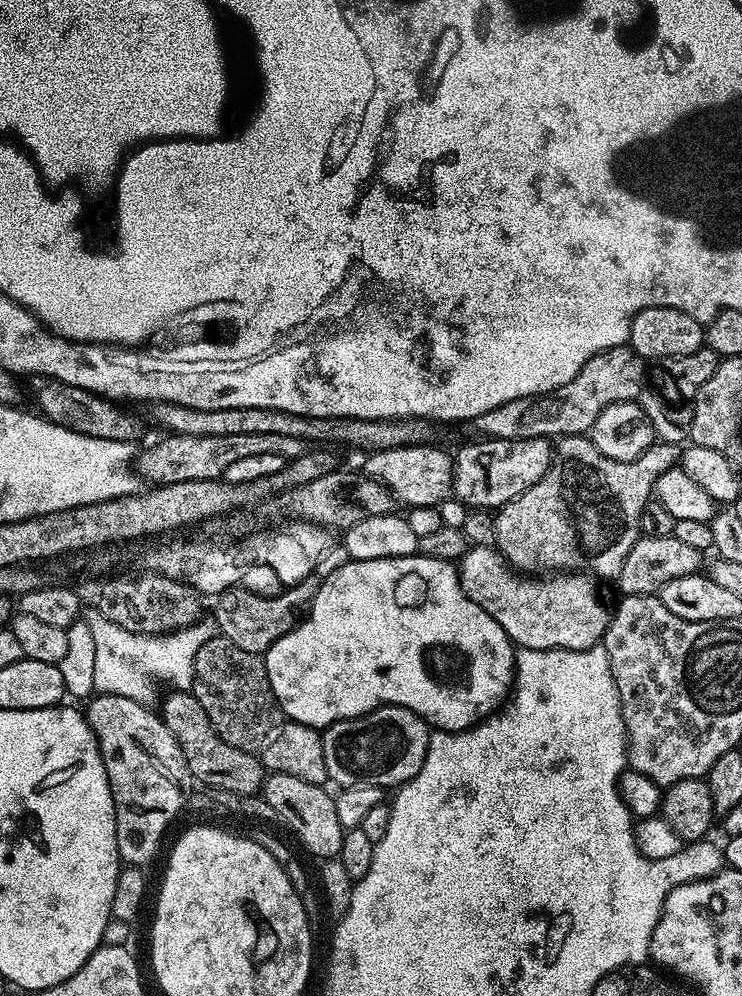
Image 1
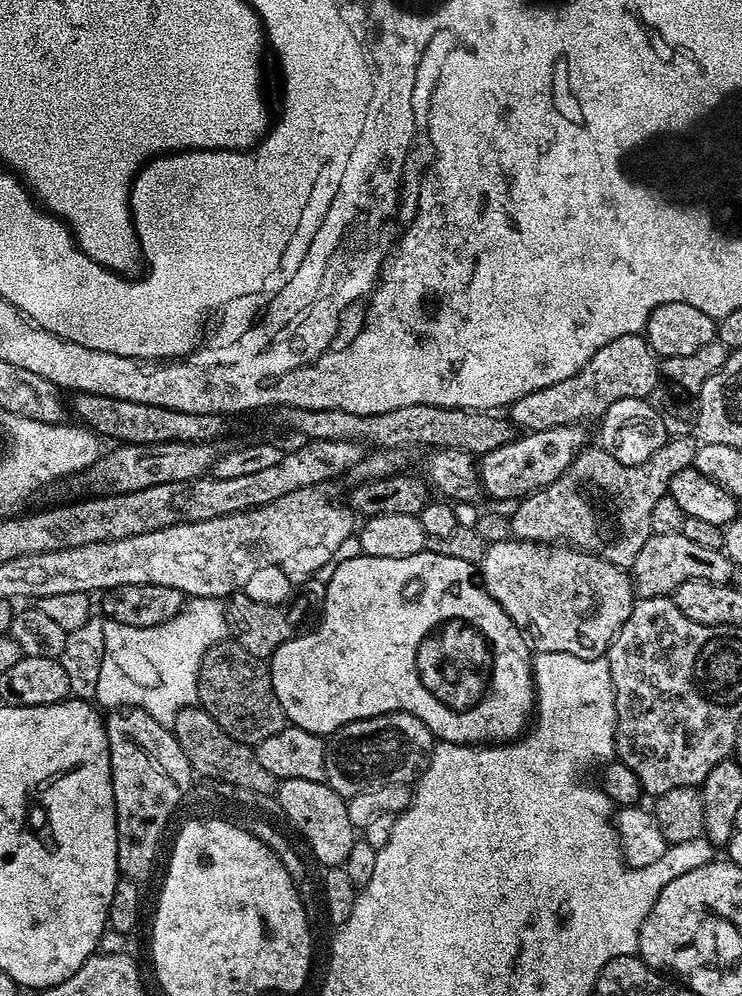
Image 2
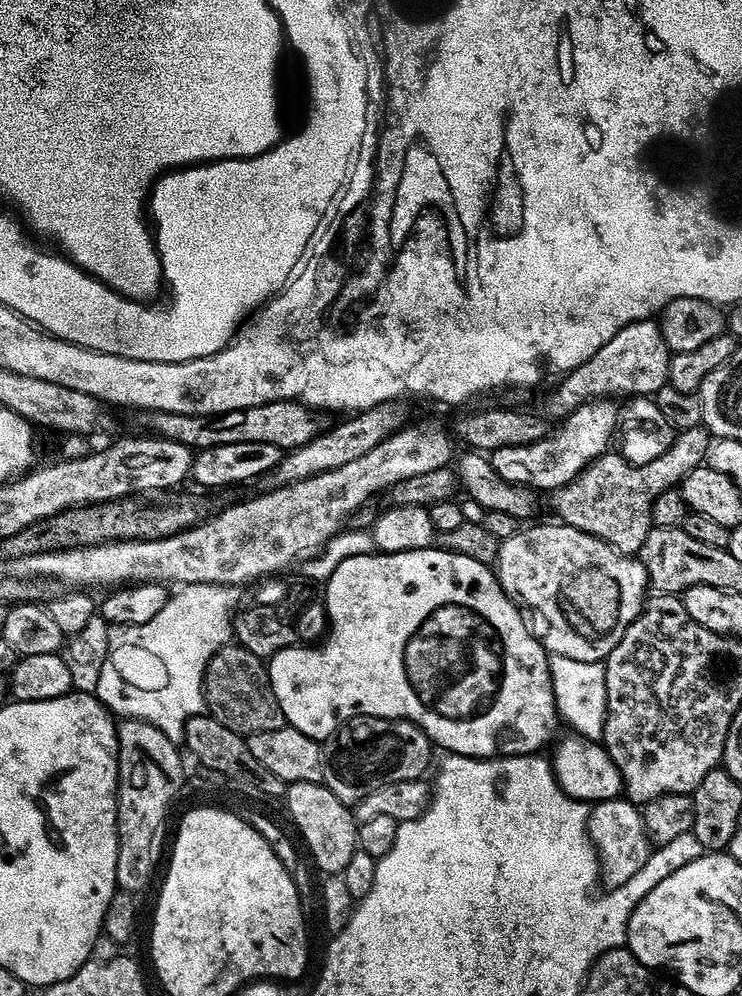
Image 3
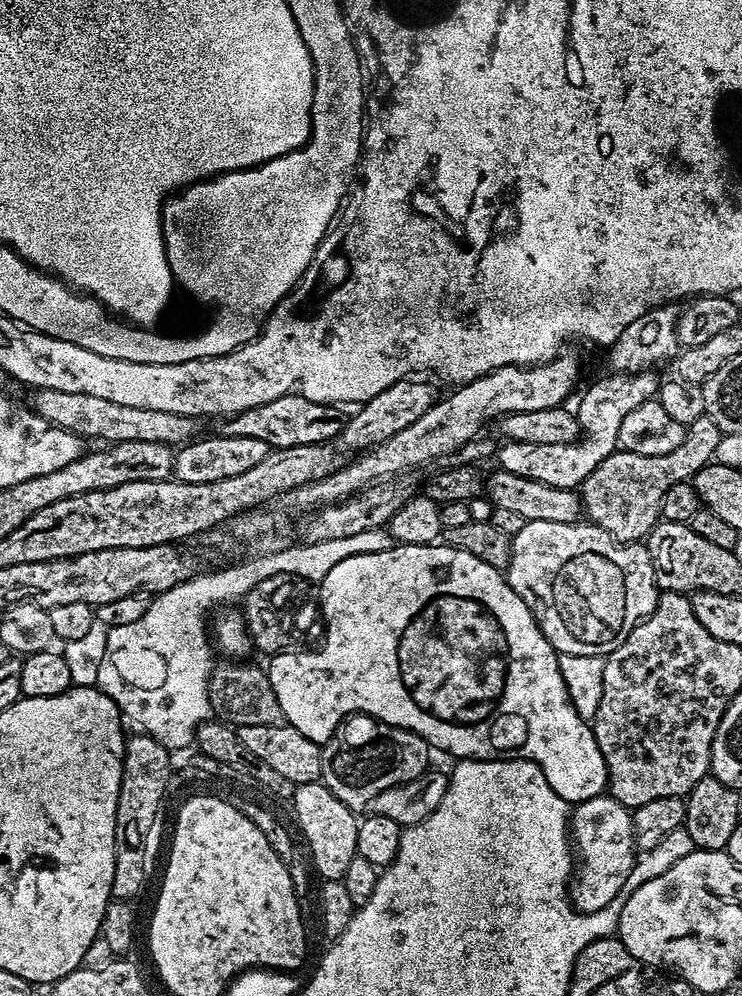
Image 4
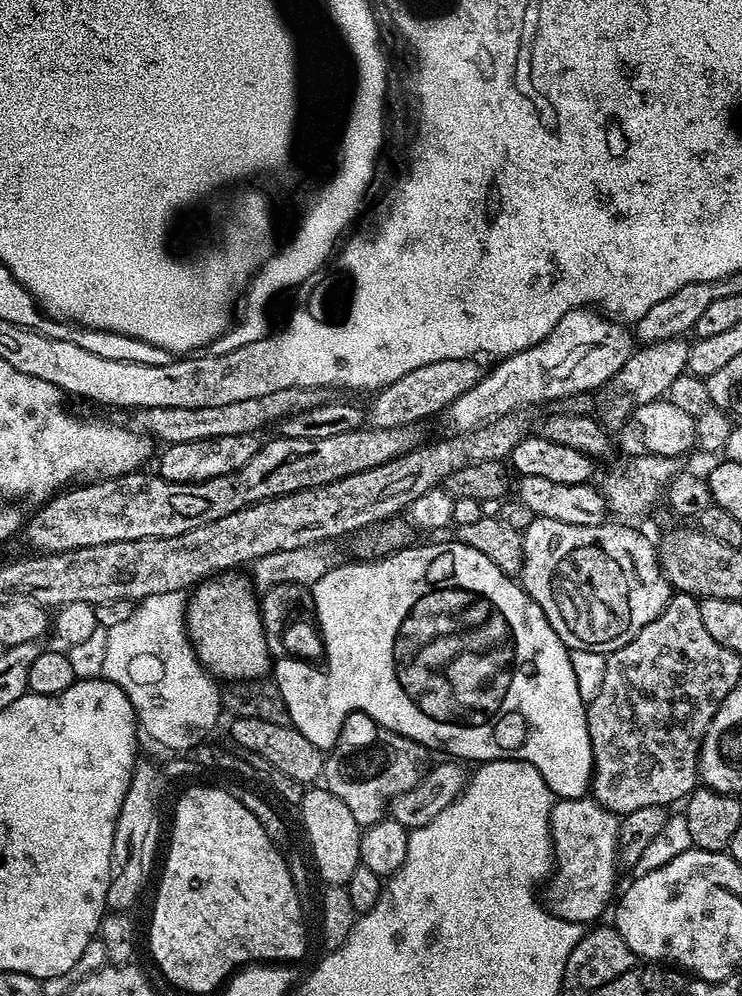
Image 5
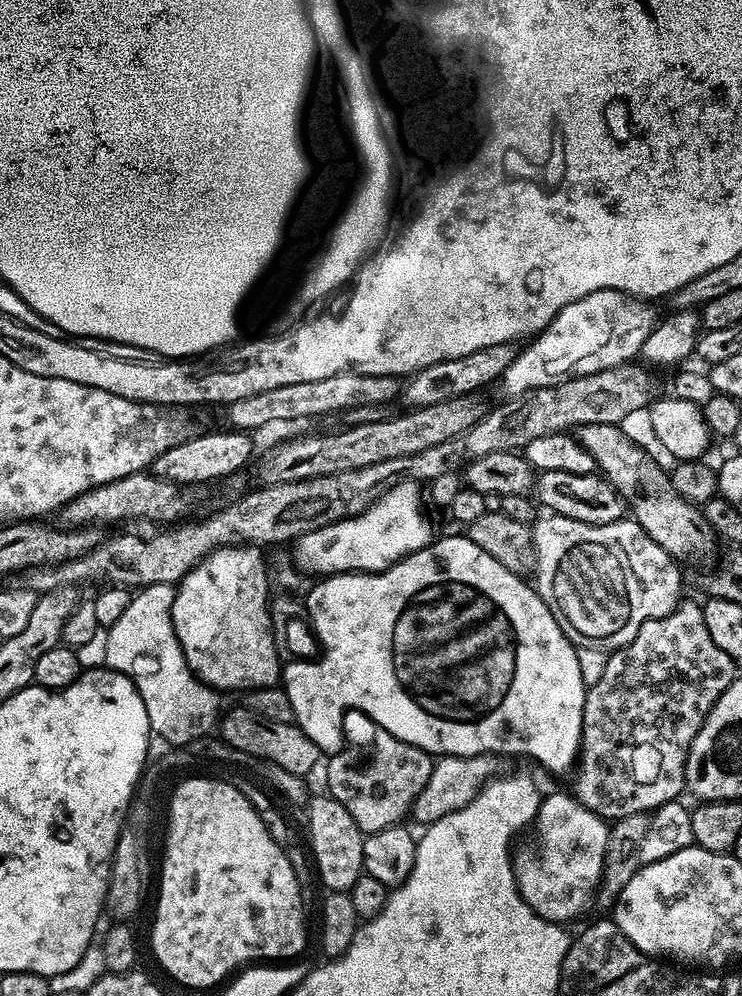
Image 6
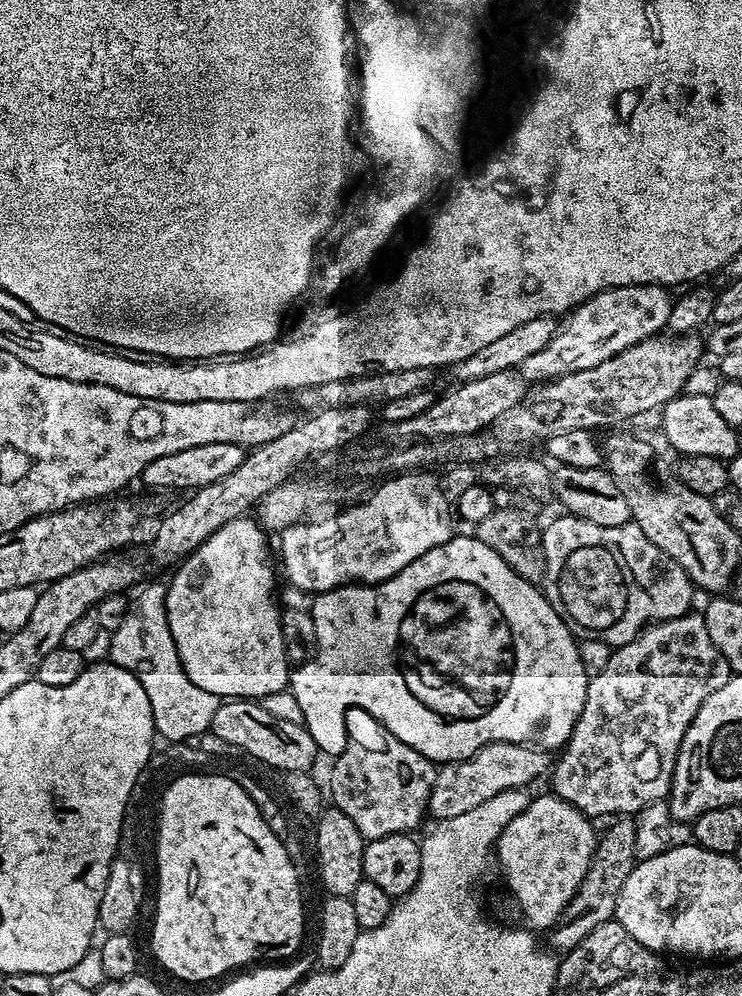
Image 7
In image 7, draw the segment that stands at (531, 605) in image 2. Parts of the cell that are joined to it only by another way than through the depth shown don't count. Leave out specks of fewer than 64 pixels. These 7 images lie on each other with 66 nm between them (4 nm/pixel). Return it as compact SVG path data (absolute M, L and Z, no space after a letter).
M560 514L543 529L546 570L542 581L545 598L573 633L613 646L628 644L653 622L685 616L693 607L694 585L682 566L667 556L634 522L622 526L594 526L571 514Z

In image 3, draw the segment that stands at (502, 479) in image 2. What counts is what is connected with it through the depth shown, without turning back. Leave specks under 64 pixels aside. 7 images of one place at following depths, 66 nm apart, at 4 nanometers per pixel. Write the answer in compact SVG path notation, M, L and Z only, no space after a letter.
M609 397L591 400L591 407L583 403L559 423L558 434L545 436L526 446L500 447L491 453L492 465L511 484L526 485L540 492L553 492L569 484L590 461L609 449L609 442L611 438L613 441L619 427L619 409L619 405Z

